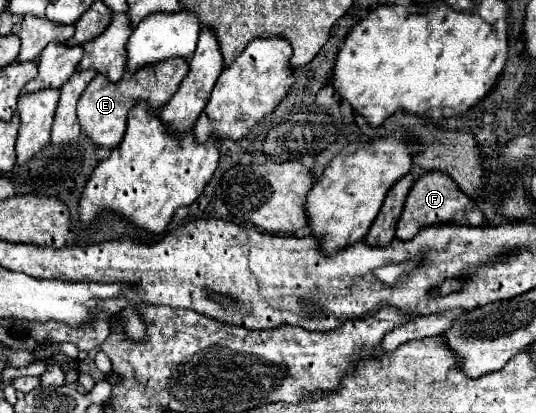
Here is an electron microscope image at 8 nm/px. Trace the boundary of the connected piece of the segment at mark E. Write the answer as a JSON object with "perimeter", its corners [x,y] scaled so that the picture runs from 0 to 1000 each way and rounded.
{"perimeter":[[[254,172],[235,177],[220,201],[205,201],[194,182],[179,182],[146,245],[146,288],[153,312],[179,351],[205,361],[220,356],[235,317],[239,269],[261,245],[272,245],[280,269],[295,269],[328,225],[328,211],[347,186],[347,177],[351,172]]]}

